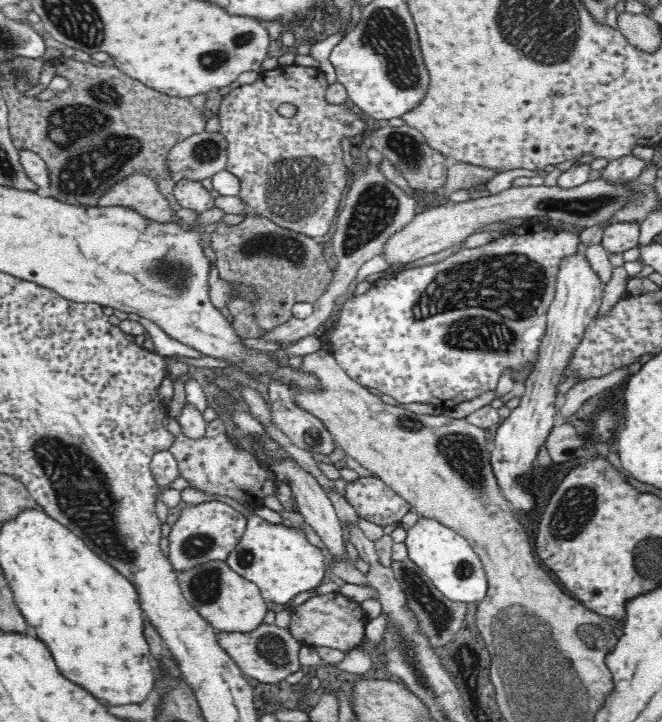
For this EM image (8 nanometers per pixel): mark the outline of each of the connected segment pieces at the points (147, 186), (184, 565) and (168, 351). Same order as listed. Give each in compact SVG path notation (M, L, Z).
M132 174L120 184L112 186L99 200L100 208L122 206L139 214L144 220L158 224L170 224L172 209L169 202L155 188L155 183L143 174Z
M220 501L204 502L181 511L169 533L168 558L176 573L192 571L196 565L225 561L244 534L247 517Z
M132 313L129 318L138 319L146 327L150 338L152 338L152 350L154 350L154 353L166 357L178 354L180 356L187 356L188 358L202 358L203 354L201 352L174 340L174 338L168 336L154 321Z

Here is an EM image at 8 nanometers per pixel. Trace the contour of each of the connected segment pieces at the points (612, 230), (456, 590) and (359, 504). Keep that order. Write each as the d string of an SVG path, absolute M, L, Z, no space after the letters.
M640 221L613 222L605 228L601 245L610 253L623 253L636 247L641 234L640 224Z
M419 517L407 530L406 543L408 556L435 584L446 599L454 602L480 602L487 592L486 573L479 556L473 548L454 529L436 519Z
M376 476L347 482L344 496L358 516L378 526L399 523L404 514L413 510L409 502Z

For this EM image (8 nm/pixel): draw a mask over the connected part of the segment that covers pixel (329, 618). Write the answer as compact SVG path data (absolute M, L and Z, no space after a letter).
M338 592L312 596L299 606L292 605L289 614L291 620L288 629L303 645L351 651L360 647L365 640L365 611L360 607L360 603Z

